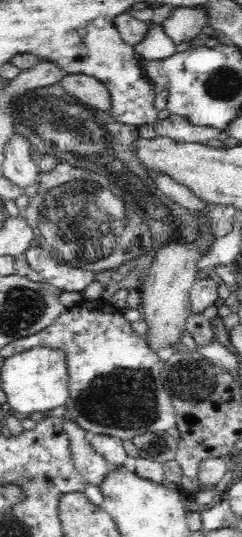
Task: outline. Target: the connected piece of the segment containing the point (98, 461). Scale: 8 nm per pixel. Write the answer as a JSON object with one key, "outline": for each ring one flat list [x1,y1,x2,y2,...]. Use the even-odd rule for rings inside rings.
{"outline":[[60,406,54,408,49,412,44,412,48,414,48,417,55,417,65,419,64,422,64,430,68,435,69,443,71,443,71,455,73,455,73,462,75,465,75,469,77,472,81,473,87,480,88,484,94,484,95,486,99,486,103,480,105,480,105,476,107,473,113,470,110,464,104,459,104,456,101,456,98,452,95,452,94,448,91,448,90,442,88,441,89,434,86,431,83,431,73,419,69,419,67,417,67,411,65,411,64,406]]}

